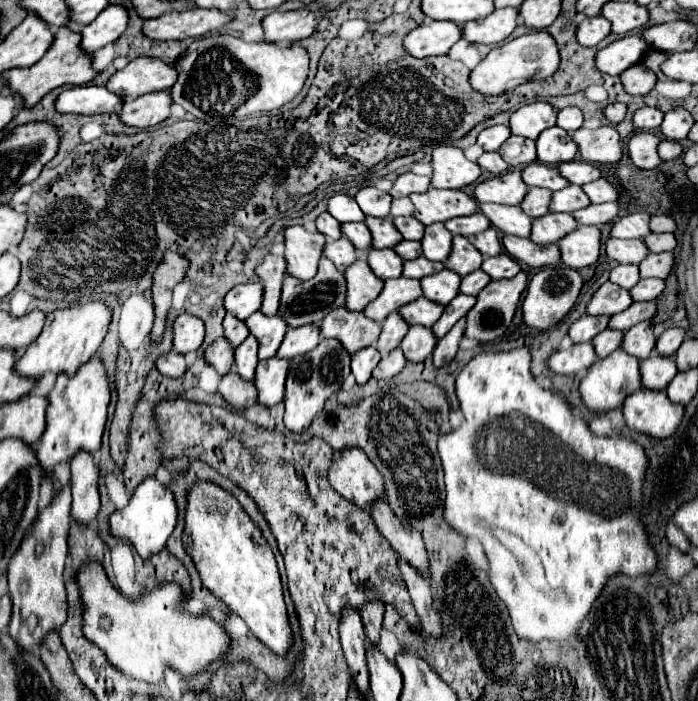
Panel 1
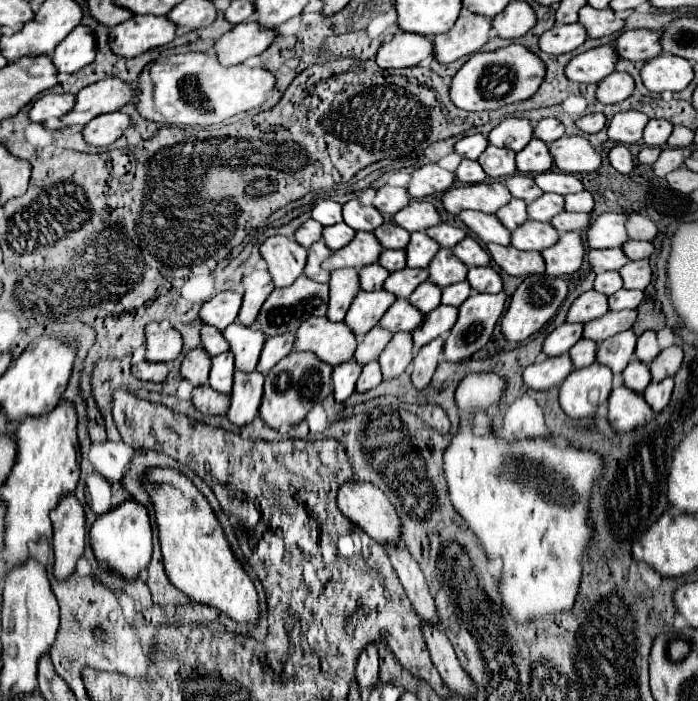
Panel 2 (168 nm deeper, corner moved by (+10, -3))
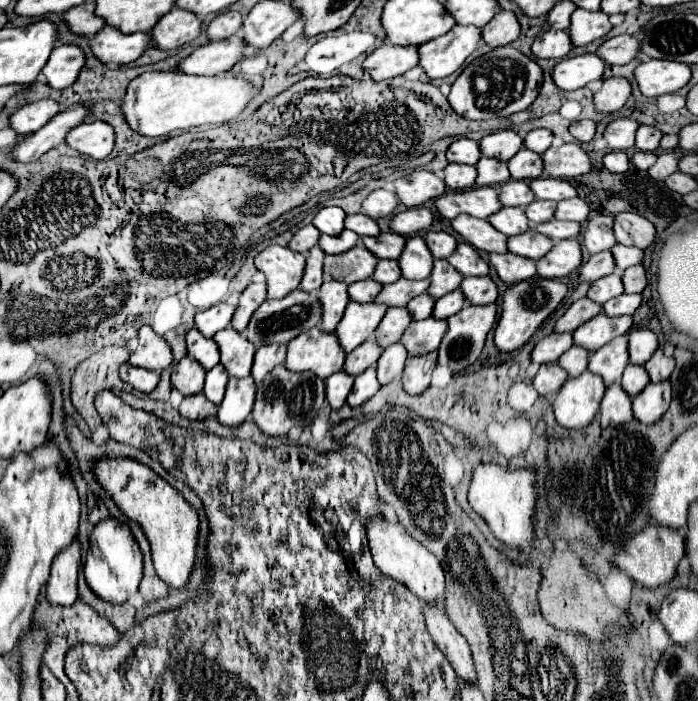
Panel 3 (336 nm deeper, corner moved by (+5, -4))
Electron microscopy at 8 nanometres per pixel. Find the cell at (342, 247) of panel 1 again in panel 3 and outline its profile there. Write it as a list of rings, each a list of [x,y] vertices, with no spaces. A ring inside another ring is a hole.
[[[317,246],[307,252],[305,274],[303,274],[303,280],[299,284],[301,290],[315,292],[323,284],[323,258],[325,258],[325,252]]]

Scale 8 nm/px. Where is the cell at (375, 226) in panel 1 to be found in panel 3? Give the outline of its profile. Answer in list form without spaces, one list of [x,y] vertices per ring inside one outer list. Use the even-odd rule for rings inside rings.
[[[359,242],[349,252],[325,256],[323,272],[325,272],[325,276],[329,276],[333,280],[353,284],[353,282],[371,278],[377,262],[379,260],[375,256],[371,256],[371,252],[367,252],[367,248],[363,248],[363,244]]]

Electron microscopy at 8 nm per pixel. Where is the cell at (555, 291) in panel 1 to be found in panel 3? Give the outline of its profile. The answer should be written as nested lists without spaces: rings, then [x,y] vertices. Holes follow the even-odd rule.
[[[531,278],[527,282],[517,282],[511,288],[505,290],[503,294],[503,308],[501,308],[501,316],[493,334],[493,342],[497,346],[497,350],[501,352],[513,352],[517,348],[521,348],[531,336],[533,332],[539,328],[539,324],[557,308],[557,304],[565,298],[567,294],[567,286],[559,280],[547,280],[547,278]]]

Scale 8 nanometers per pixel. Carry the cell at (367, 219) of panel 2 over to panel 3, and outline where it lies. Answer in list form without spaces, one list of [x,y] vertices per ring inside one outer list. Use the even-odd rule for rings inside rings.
[[[353,214],[345,218],[345,228],[353,230],[359,236],[379,236],[379,226],[365,214]]]

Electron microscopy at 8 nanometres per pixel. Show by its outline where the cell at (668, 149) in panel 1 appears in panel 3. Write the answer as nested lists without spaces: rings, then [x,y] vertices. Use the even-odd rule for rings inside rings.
[[[635,152],[631,158],[631,162],[637,170],[649,170],[655,164],[655,160],[657,160],[657,156],[651,152]]]

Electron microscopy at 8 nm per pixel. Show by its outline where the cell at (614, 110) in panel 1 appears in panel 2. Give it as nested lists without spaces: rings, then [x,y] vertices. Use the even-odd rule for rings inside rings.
[[[590,113],[590,115],[580,117],[576,123],[584,133],[598,133],[600,129],[604,129],[606,117],[602,113]]]

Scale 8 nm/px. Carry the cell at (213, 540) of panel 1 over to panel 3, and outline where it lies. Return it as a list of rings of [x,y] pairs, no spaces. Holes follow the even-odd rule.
[[[99,458],[93,462],[91,472],[95,480],[105,488],[117,508],[133,522],[141,526],[145,532],[151,558],[157,576],[173,588],[183,588],[189,580],[193,562],[195,562],[195,548],[197,548],[197,512],[183,500],[183,496],[161,480],[149,466],[135,462],[131,458]]]

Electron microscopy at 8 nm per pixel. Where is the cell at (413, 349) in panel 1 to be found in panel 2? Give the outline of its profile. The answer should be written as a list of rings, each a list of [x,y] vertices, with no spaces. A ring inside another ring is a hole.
[[[396,333],[378,359],[382,365],[384,379],[400,377],[408,369],[412,359],[414,359],[414,343],[410,339],[410,333]]]

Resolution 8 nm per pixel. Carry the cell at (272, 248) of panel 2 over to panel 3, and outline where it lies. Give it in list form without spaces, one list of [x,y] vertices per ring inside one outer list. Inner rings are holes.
[[[269,246],[255,256],[255,268],[267,276],[267,298],[279,300],[299,286],[305,256],[285,246]]]

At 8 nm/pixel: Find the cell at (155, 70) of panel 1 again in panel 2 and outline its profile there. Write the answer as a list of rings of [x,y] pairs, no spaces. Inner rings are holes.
[[[102,79],[84,87],[76,95],[74,109],[62,117],[62,127],[84,127],[96,115],[118,111],[132,101],[134,83],[122,83],[122,79]]]

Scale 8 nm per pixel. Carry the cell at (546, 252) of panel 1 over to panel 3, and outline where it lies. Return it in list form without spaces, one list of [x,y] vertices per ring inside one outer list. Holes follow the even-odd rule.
[[[511,252],[491,254],[489,264],[497,270],[497,276],[507,284],[529,280],[529,278],[533,278],[537,274],[537,266],[535,266],[533,260],[527,260],[523,256],[511,254]]]

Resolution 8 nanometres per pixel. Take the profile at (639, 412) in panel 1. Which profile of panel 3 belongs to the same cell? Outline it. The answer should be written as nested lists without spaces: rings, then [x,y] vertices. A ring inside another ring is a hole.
[[[611,384],[611,388],[605,390],[599,410],[599,422],[603,428],[607,426],[619,426],[633,420],[631,412],[631,398],[627,392],[623,392],[621,384]]]

